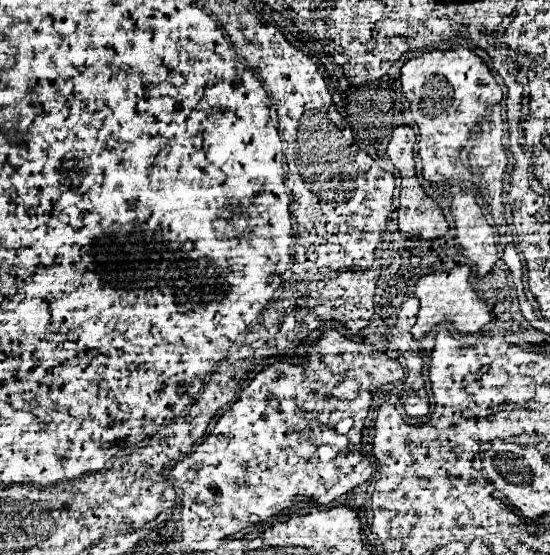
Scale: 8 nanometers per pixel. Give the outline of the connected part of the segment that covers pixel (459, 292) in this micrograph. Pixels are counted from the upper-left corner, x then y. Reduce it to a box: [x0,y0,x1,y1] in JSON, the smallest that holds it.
[412,266,490,340]

